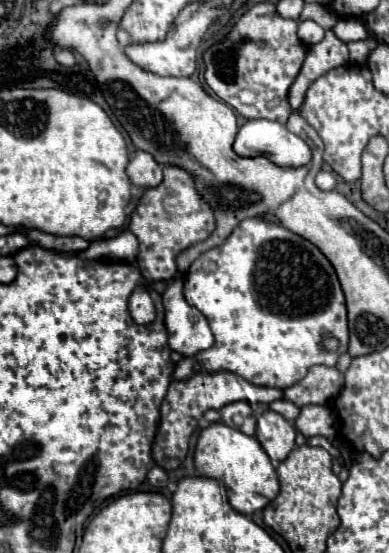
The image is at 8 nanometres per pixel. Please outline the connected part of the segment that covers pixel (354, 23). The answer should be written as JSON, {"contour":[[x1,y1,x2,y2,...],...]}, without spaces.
{"contour":[[338,18,336,26,332,28,336,38,342,42,356,42,356,40,368,40,368,28,360,18]]}

